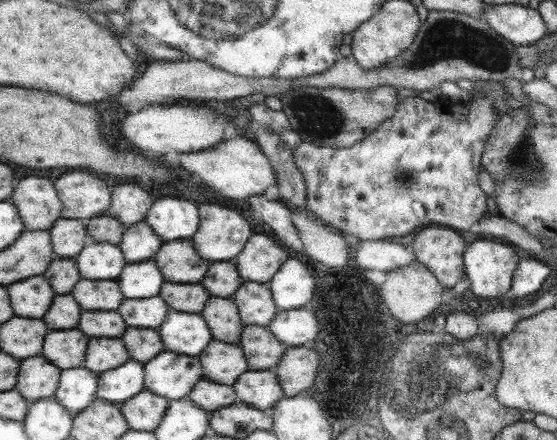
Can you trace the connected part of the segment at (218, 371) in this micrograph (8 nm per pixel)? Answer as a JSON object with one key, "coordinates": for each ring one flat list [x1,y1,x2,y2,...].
{"coordinates":[[212,340,197,357,201,360,204,378,216,384,232,386,243,372,249,370,245,353,238,344]]}

